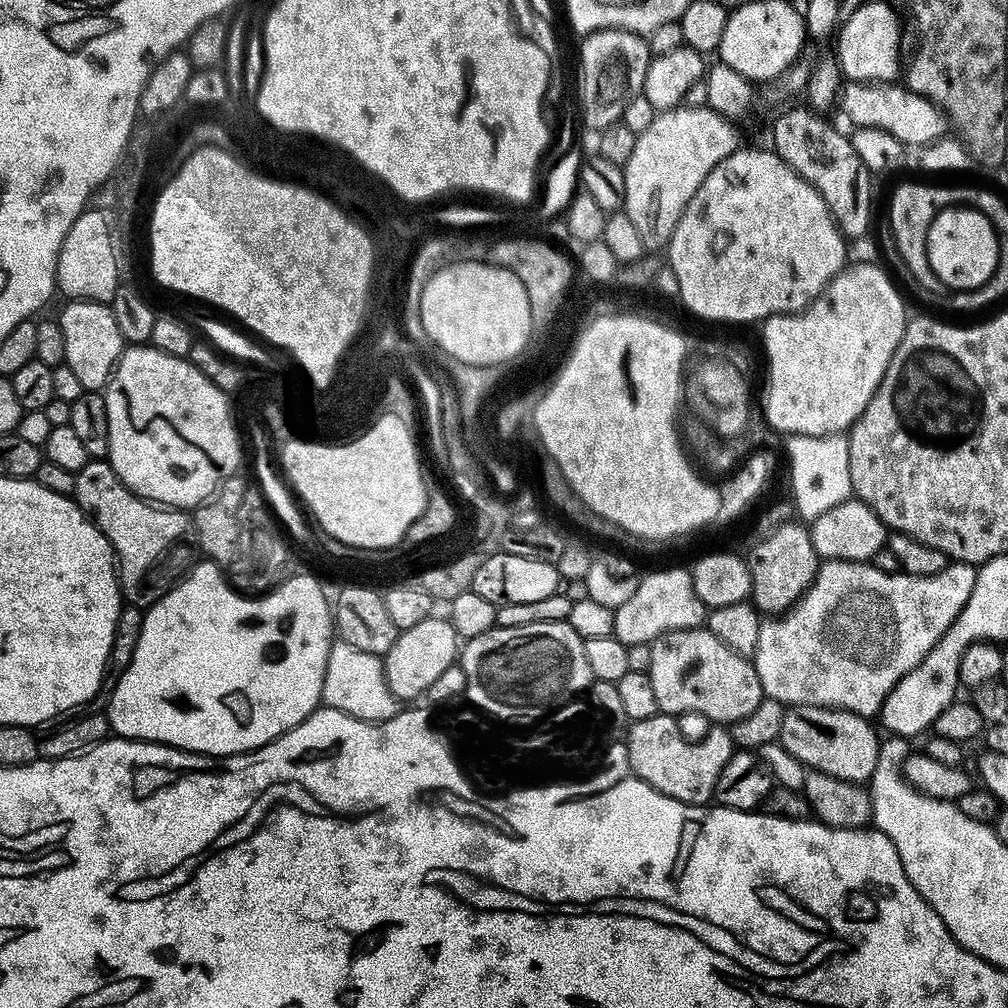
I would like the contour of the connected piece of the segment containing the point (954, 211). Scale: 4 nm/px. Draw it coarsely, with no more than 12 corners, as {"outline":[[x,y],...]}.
{"outline":[[944,208],[928,257],[948,290],[985,284],[1000,241],[975,208]]}

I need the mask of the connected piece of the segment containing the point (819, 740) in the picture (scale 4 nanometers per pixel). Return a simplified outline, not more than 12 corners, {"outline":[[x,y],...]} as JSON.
{"outline":[[843,708],[785,711],[778,743],[811,771],[871,781],[882,743]]}

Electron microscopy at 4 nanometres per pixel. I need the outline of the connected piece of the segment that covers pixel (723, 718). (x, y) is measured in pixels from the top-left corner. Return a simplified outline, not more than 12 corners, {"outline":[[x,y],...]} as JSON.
{"outline":[[707,627],[653,640],[661,713],[728,726],[765,699]]}

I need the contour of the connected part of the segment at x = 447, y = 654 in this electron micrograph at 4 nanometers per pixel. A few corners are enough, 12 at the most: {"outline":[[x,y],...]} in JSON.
{"outline":[[427,616],[382,657],[397,701],[419,701],[457,663],[451,620]]}

